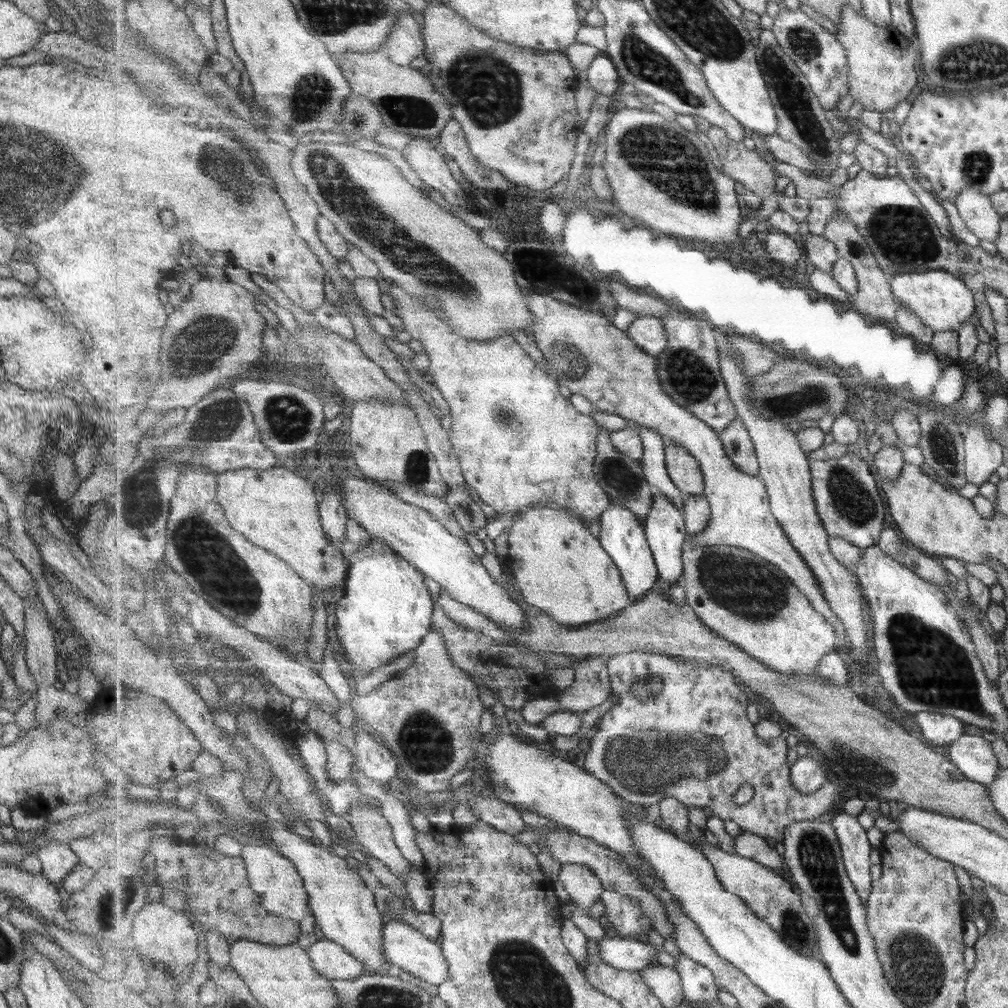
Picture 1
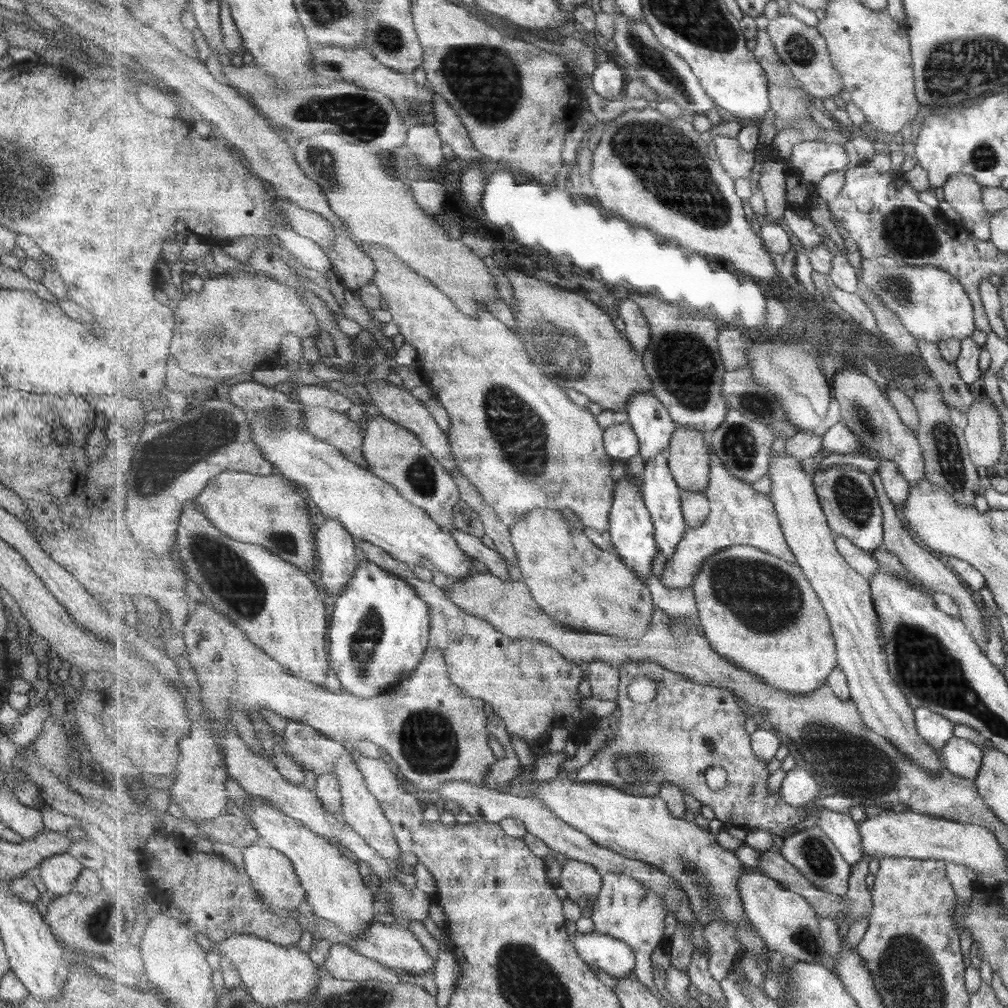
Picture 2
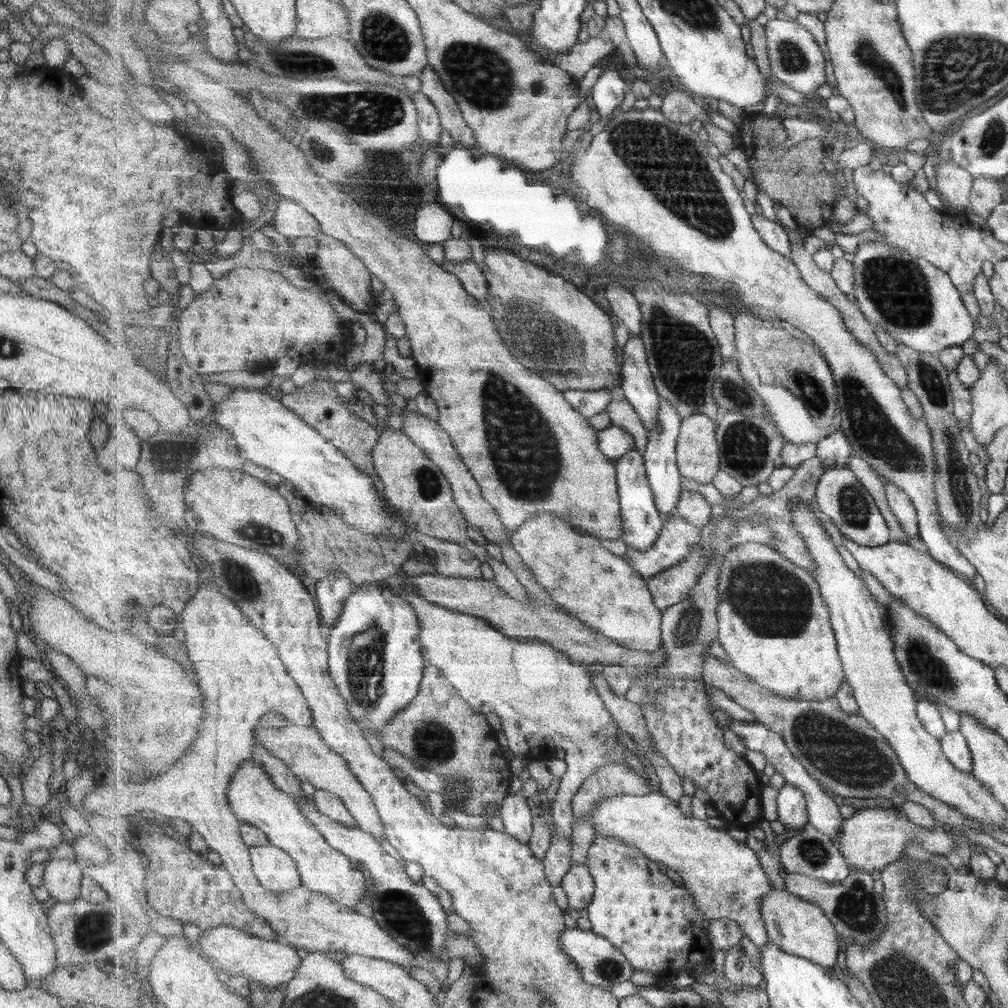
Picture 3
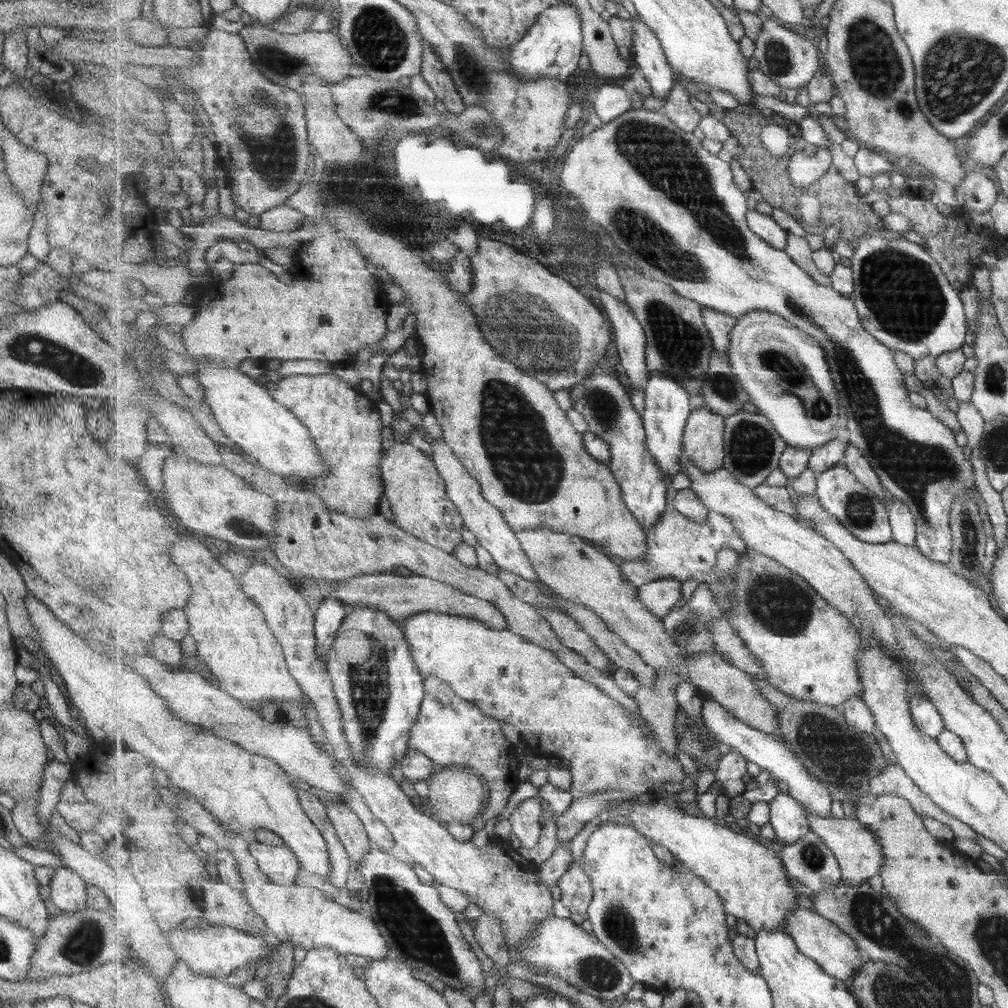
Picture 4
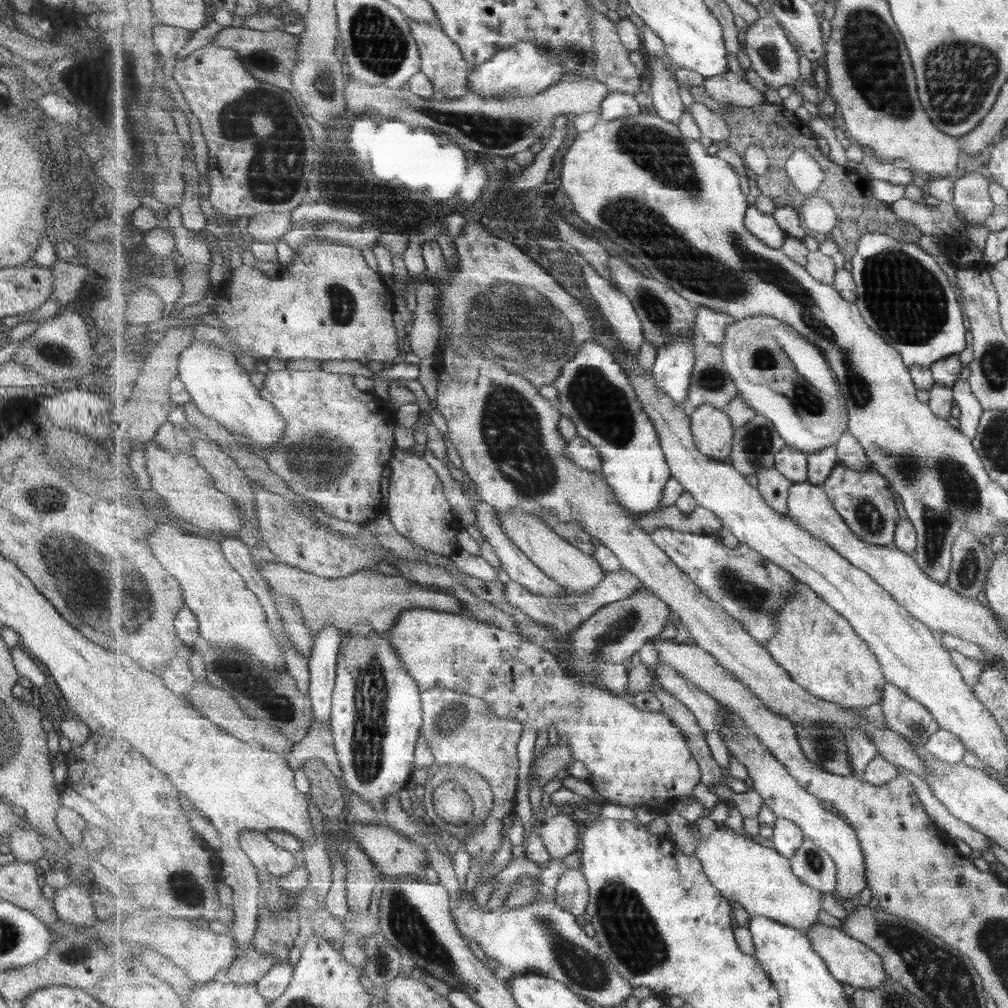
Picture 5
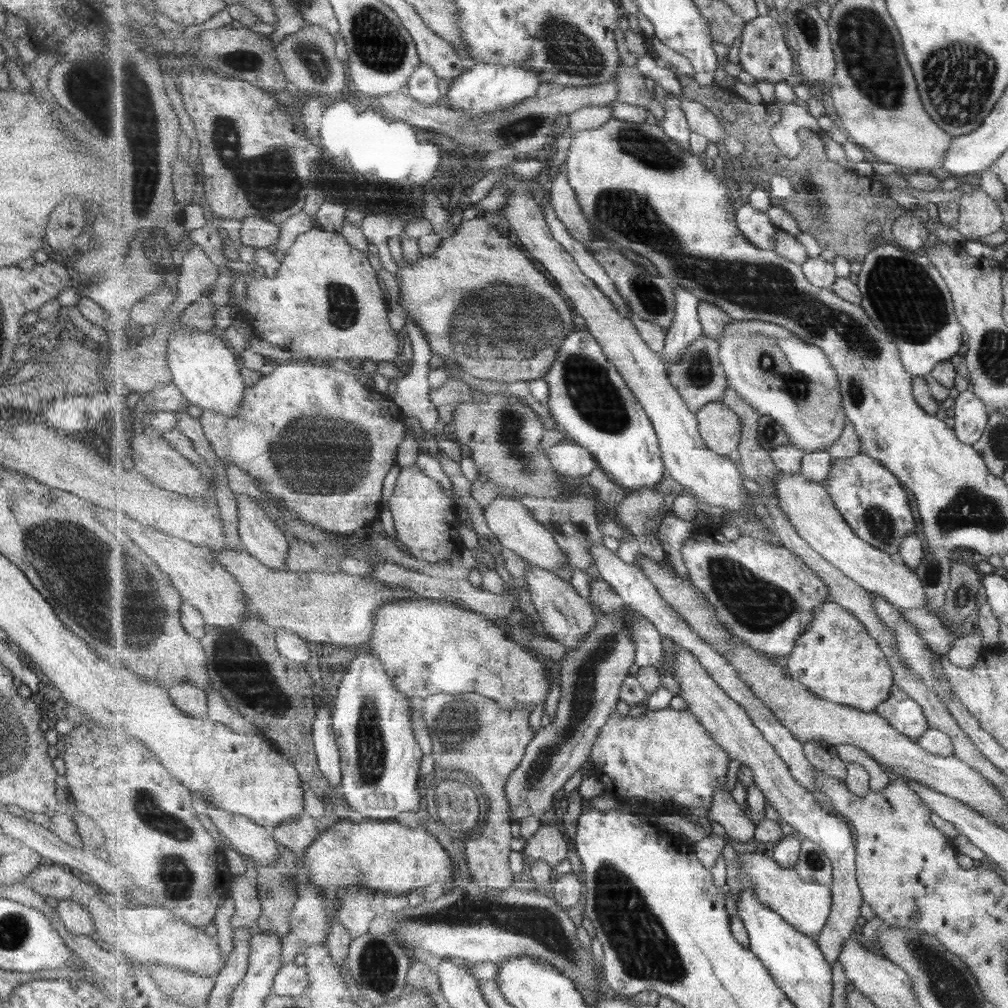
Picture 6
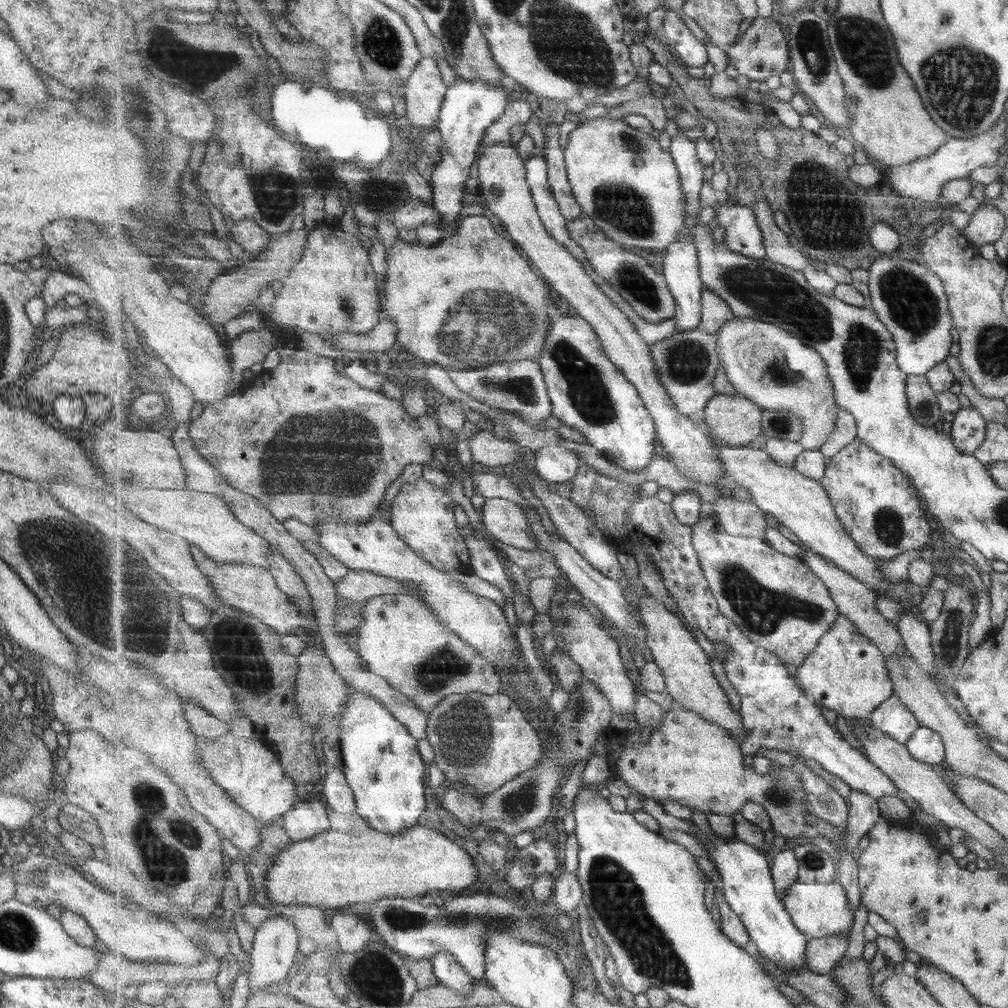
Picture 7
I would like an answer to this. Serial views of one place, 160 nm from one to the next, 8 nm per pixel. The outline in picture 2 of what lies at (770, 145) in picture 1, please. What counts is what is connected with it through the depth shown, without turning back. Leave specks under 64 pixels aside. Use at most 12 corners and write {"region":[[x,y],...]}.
{"region":[[796,144],[789,164],[812,186],[851,162],[843,145]]}

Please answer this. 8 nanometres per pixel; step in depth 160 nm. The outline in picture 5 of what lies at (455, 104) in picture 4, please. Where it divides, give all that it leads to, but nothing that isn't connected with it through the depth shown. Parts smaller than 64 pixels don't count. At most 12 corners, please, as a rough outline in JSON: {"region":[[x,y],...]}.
{"region":[[408,17],[422,71],[446,100],[470,92],[470,64],[442,29]]}

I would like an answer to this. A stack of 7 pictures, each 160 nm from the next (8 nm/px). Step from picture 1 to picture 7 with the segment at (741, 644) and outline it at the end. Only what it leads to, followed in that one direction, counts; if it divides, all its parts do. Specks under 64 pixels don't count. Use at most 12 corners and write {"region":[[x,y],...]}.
{"region":[[849,617],[797,668],[802,690],[868,721],[894,695],[882,649]]}

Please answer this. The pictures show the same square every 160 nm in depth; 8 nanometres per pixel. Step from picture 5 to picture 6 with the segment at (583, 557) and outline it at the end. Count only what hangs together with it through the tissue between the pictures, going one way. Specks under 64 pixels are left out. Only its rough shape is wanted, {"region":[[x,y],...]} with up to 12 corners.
{"region":[[521,500],[484,511],[503,546],[555,572],[567,555]]}

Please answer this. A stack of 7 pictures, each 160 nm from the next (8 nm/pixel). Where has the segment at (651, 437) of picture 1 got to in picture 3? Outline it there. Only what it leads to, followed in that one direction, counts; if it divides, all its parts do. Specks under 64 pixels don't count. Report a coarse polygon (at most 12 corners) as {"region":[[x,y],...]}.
{"region":[[639,337],[625,344],[623,396],[648,432],[660,427],[661,398]]}

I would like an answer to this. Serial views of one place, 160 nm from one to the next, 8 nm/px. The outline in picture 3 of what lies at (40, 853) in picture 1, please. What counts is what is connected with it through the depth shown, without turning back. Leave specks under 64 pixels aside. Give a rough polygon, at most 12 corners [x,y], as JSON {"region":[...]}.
{"region":[[45,862],[43,887],[65,905],[80,899],[76,862]]}

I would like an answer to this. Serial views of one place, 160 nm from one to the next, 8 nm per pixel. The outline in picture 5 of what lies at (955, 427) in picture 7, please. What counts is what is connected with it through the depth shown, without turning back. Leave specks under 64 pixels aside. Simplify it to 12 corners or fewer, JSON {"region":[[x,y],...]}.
{"region":[[965,379],[950,388],[958,431],[971,440],[982,409]]}

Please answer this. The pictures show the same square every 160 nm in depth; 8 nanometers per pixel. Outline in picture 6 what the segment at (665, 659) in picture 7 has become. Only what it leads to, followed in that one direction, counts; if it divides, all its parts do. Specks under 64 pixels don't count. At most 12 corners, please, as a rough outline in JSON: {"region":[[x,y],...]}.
{"region":[[694,653],[670,666],[688,710],[781,819],[833,862],[816,939],[837,963],[860,924],[856,840]]}

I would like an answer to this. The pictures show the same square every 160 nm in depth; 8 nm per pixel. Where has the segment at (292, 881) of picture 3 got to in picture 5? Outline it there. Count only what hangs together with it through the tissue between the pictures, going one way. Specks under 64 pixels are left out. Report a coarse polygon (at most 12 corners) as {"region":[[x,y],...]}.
{"region":[[246,830],[242,850],[259,871],[276,877],[297,869],[295,854],[265,832]]}

